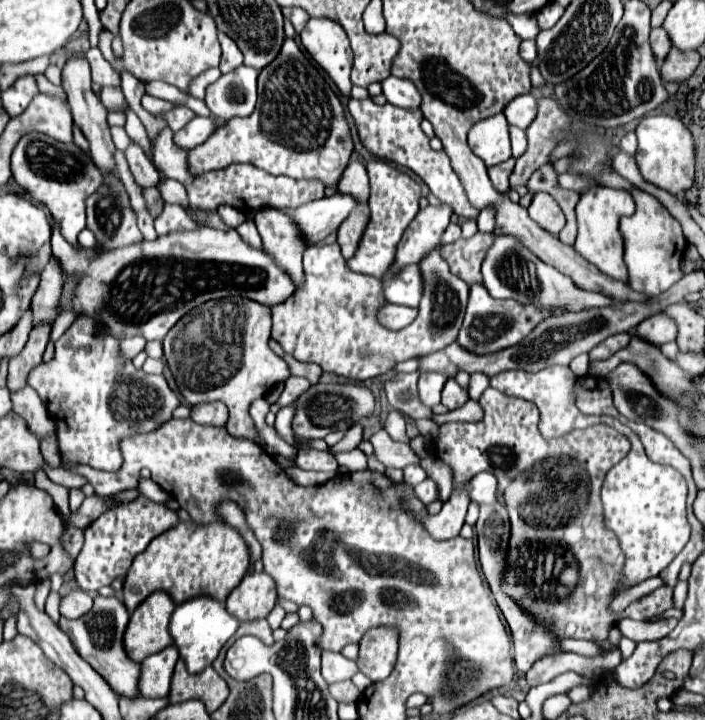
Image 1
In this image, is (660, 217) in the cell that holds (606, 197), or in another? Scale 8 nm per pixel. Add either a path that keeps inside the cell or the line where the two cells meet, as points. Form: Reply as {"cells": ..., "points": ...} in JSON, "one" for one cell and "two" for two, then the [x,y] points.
{"cells":"two","points":[[625,263],[623,238],[619,231],[619,223],[624,216],[631,216],[636,211],[636,205],[630,191]]}

